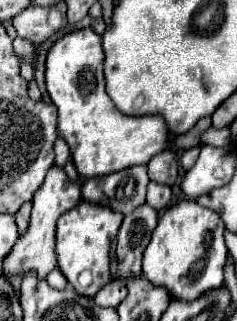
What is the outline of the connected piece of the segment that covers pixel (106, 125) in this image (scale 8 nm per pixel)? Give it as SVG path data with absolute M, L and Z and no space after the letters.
M93 28L71 32L59 38L47 54L47 92L59 110L57 130L71 148L79 176L105 176L131 166L145 166L155 154L167 148L169 130L163 118L133 118L121 114L105 92L105 52L101 36Z

